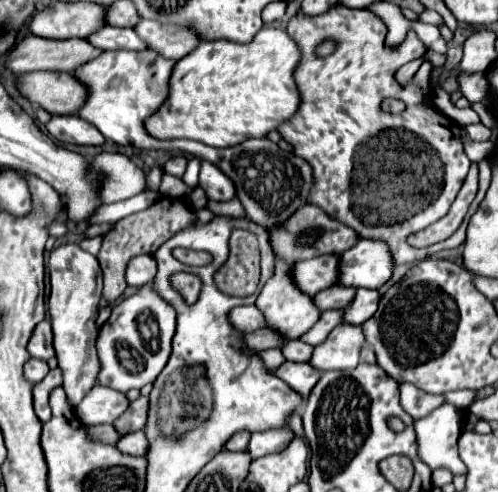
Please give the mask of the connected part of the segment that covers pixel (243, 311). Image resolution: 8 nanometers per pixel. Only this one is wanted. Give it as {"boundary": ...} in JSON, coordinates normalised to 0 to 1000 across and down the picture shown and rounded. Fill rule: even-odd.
{"boundary":[[[514,620],[474,624],[458,636],[458,648],[466,652],[466,665],[482,677],[502,677],[530,665],[530,644]]]}

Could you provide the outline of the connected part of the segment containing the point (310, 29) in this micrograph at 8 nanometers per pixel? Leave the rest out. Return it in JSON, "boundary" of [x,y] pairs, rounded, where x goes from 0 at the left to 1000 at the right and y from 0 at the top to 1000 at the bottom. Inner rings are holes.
{"boundary":[[[675,10],[659,26],[639,35],[614,35],[606,26],[594,26],[582,39],[574,63],[602,100],[602,132],[594,136],[590,148],[594,177],[602,181],[602,222],[586,242],[570,246],[570,254],[558,254],[554,266],[566,274],[574,291],[586,295],[586,311],[594,311],[594,319],[610,319],[610,327],[627,335],[631,376],[627,392],[618,396],[618,413],[639,417],[667,445],[711,465],[723,486],[771,490],[779,506],[787,506],[791,539],[847,530],[867,514],[888,510],[892,502],[831,506],[815,494],[815,482],[823,474],[851,465],[855,457],[867,457],[871,449],[888,445],[900,433],[940,352],[944,327],[928,303],[924,254],[904,238],[888,234],[876,217],[851,213],[851,201],[863,201],[867,193],[867,169],[863,169],[867,128],[851,124],[835,144],[835,152],[815,173],[803,173],[791,157],[807,132],[843,120],[851,112],[855,104],[851,87],[839,79],[831,63],[819,63],[799,96],[779,96],[775,91],[779,59],[751,26],[687,10]],[[659,75],[679,83],[679,100],[663,116],[643,120],[631,112],[631,100]],[[775,197],[811,205],[815,226],[807,230],[767,226],[767,205]],[[735,283],[747,283],[743,299],[739,291],[731,291]]]}

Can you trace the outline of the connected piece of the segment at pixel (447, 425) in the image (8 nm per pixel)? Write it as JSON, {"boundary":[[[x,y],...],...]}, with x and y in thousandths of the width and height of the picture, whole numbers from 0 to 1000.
{"boundary":[[[904,819],[884,823],[880,831],[871,831],[859,848],[851,852],[835,852],[831,856],[831,872],[835,872],[835,900],[839,900],[839,929],[843,937],[851,937],[863,953],[900,953],[908,965],[936,965],[936,945],[924,937],[920,929],[920,888],[928,880],[928,860],[936,856],[940,835],[920,831]]]}

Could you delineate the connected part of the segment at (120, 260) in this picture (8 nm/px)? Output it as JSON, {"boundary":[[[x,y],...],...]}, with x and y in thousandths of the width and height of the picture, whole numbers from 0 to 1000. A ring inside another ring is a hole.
{"boundary":[[[321,400],[293,429],[269,433],[261,441],[249,441],[245,449],[237,449],[233,461],[209,482],[205,506],[197,514],[197,535],[201,535],[205,555],[209,555],[205,604],[217,616],[229,616],[249,596],[249,587],[257,583],[257,575],[253,575],[253,539],[265,522],[313,514],[313,506],[329,490],[337,490],[337,482],[353,478],[353,470],[361,470],[361,465],[378,465],[378,457],[390,457],[390,453],[394,453],[394,437],[373,417],[373,409],[365,400],[345,400],[345,404],[341,400]]]}

